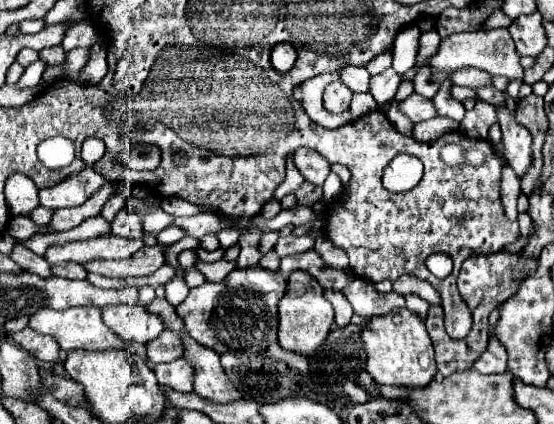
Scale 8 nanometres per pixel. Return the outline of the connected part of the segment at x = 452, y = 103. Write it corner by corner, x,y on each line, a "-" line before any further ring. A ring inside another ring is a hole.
446,79
446,81
442,83
442,87
440,87
440,91
436,93
436,97
432,99
432,103
434,103
438,115
444,115
444,117
462,121
466,109
464,109
464,105
462,105
460,101
456,101
456,99
450,97
450,87
452,87
452,83

